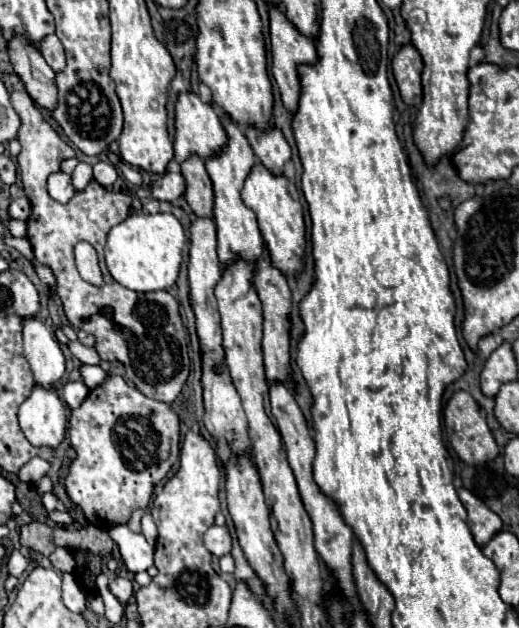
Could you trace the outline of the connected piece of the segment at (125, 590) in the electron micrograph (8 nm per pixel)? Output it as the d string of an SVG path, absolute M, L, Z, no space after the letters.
M115 576L115 578L109 582L109 590L113 592L113 596L115 596L121 604L127 604L127 600L133 596L131 580L121 578L121 576Z

